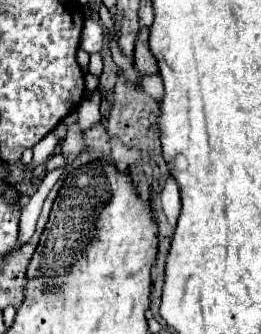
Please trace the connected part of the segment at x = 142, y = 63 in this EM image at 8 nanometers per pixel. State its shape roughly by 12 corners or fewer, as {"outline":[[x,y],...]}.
{"outline":[[148,29],[136,39],[134,65],[140,75],[156,75],[158,67],[148,49]]}

